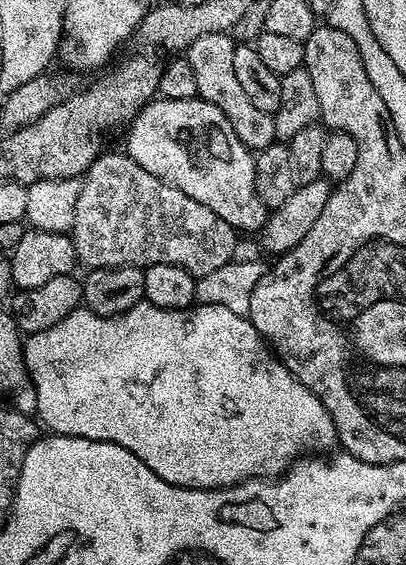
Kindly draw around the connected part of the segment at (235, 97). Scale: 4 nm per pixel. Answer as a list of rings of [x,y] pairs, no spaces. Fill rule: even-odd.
[[[227,32],[218,34],[205,34],[203,38],[198,38],[186,50],[186,58],[190,62],[191,68],[198,81],[196,91],[199,99],[216,104],[222,114],[234,126],[234,134],[242,138],[242,142],[247,148],[259,150],[277,143],[276,117],[266,110],[258,110],[254,102],[250,102],[250,97],[242,91],[242,86],[238,83],[238,78],[234,75],[234,50],[237,41]]]

